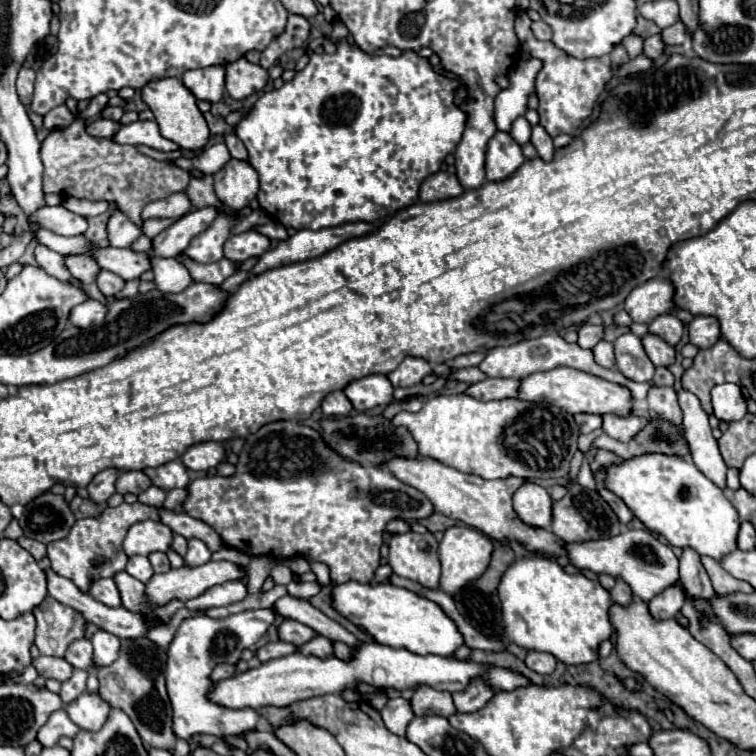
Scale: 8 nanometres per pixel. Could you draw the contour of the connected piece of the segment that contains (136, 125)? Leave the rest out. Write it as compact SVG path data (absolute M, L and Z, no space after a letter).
M134 121L128 125L120 125L120 129L112 135L112 139L116 143L122 145L148 145L156 151L178 151L180 147L168 139L164 139L158 131L158 123L156 121Z

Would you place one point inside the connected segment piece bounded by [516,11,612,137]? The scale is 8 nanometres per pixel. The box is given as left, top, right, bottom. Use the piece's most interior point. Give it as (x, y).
(567, 88)

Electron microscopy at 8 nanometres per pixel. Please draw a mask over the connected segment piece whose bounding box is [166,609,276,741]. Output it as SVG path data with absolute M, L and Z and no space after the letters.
M250 609L226 619L202 615L182 621L174 641L168 647L166 665L166 689L172 703L172 731L176 737L186 741L190 741L194 735L214 735L218 739L224 739L226 735L244 737L260 727L260 715L254 709L244 707L242 711L234 711L208 699L208 693L214 689L210 671L218 663L238 663L242 651L252 647L274 623L274 619L276 613L272 609Z

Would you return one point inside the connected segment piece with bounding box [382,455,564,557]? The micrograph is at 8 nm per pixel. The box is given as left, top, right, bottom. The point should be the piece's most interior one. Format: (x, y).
(487, 505)

